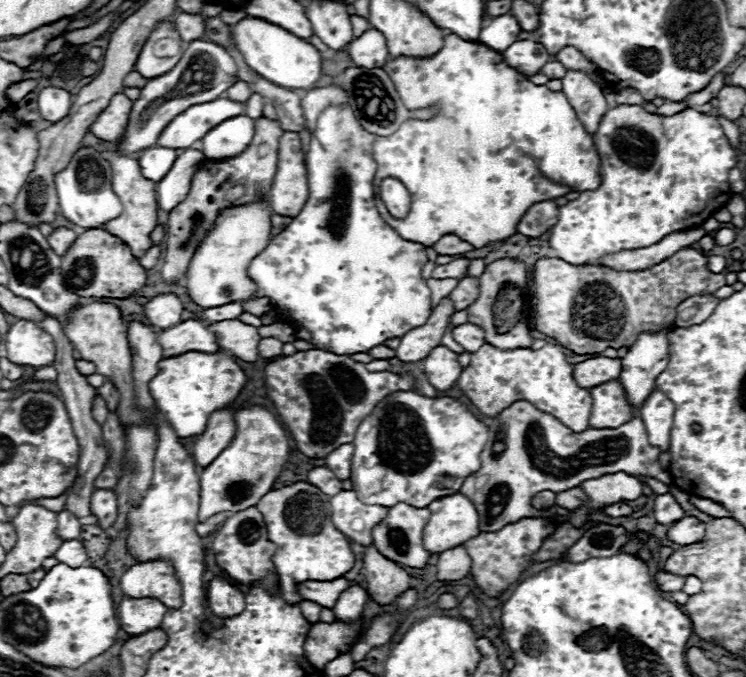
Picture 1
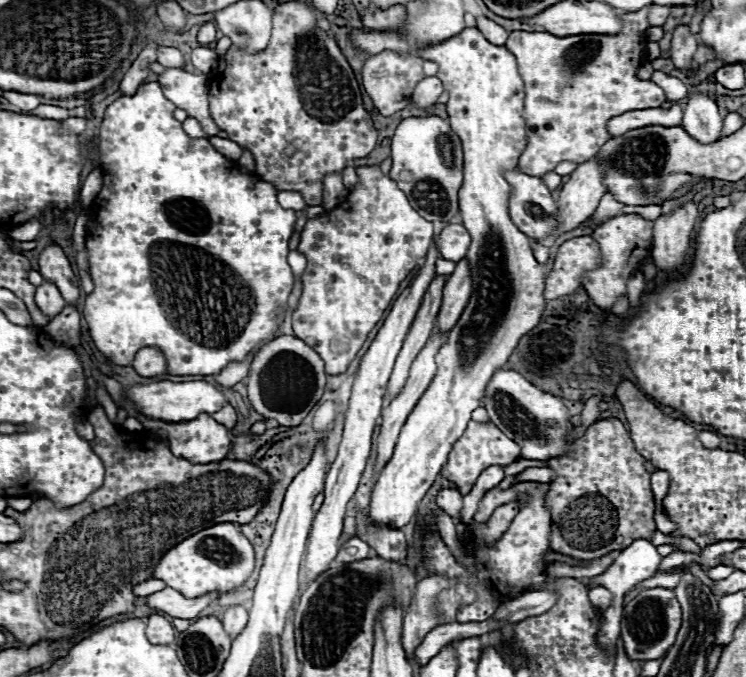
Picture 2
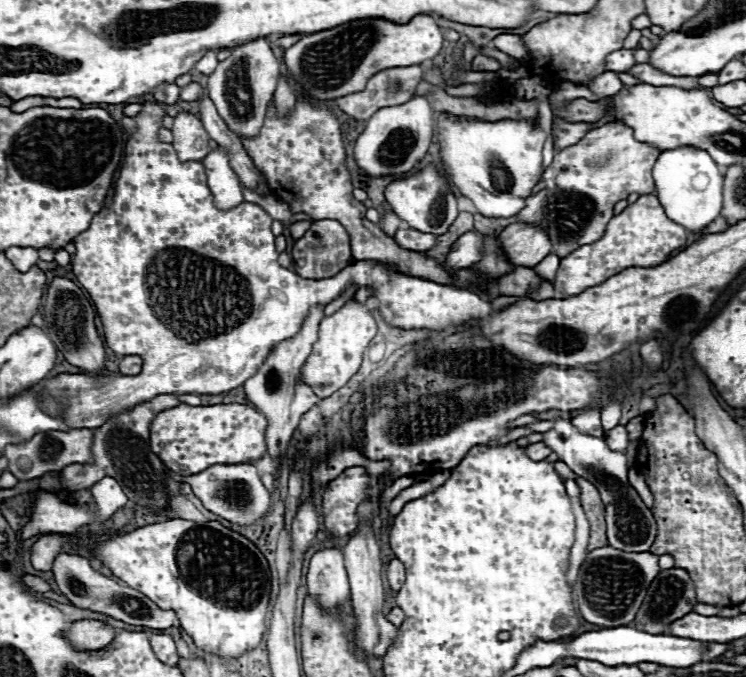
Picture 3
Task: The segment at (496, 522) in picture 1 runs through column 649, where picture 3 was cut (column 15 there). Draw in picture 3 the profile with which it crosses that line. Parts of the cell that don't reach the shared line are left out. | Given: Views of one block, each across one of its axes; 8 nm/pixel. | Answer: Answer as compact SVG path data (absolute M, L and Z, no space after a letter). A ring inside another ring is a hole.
M72 428L72 430L50 430L42 434L34 434L34 438L26 442L16 442L6 446L4 456L8 458L8 470L18 478L18 480L32 480L40 478L48 472L60 472L62 468L70 464L84 464L92 460L90 452L92 444L92 432L88 428Z

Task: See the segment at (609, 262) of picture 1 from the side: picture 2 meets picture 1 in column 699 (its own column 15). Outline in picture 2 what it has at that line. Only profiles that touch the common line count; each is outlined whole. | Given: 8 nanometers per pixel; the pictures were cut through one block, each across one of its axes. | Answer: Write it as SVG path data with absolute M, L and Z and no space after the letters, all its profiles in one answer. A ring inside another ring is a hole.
M26 222L22 226L12 228L8 236L12 240L18 240L18 242L30 242L30 240L34 240L38 236L38 232L40 232L40 222Z

